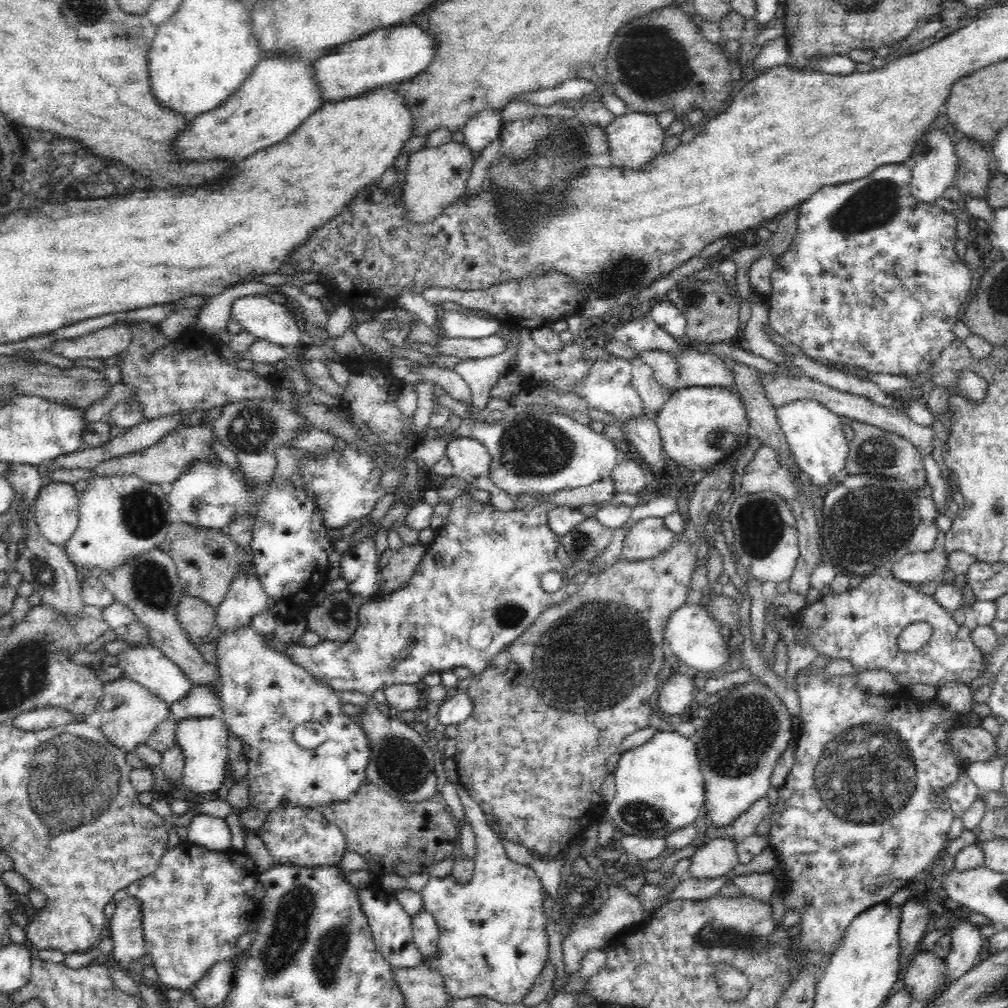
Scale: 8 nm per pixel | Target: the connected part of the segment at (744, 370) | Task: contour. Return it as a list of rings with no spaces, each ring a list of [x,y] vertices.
[[[725,354],[716,355],[724,361],[726,369],[730,369],[732,375],[734,375],[734,385],[736,386],[742,404],[744,404],[750,426],[752,426],[752,430],[756,431],[756,436],[760,438],[764,445],[773,446],[773,449],[777,451],[778,458],[780,458],[782,463],[785,463],[785,466],[796,468],[797,462],[788,446],[786,435],[782,432],[777,417],[777,408],[770,403],[770,399],[766,395],[764,382],[761,381],[762,373],[747,364],[742,364],[739,360],[734,360],[731,356],[725,356]]]

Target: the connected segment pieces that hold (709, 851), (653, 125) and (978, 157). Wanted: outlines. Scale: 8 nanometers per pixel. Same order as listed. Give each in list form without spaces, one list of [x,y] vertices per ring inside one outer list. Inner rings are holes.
[[[731,837],[710,839],[691,858],[689,875],[696,879],[716,879],[739,866],[741,847]]]
[[[632,111],[614,117],[612,122],[604,127],[604,133],[612,166],[634,171],[649,165],[649,162],[662,150],[665,139],[664,131],[660,129],[656,116]]]
[[[966,136],[955,140],[955,153],[957,156],[957,173],[955,176],[955,185],[960,188],[961,192],[967,196],[984,199],[993,178],[991,159],[989,153],[982,149],[982,144],[978,141],[968,139]]]

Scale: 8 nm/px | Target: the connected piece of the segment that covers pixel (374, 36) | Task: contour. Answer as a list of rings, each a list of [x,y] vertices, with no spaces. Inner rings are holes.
[[[405,23],[373,30],[312,62],[322,105],[358,98],[383,86],[396,86],[420,74],[434,56],[433,40],[422,27]]]

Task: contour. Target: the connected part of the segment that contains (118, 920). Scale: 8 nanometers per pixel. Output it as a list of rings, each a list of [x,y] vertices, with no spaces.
[[[128,896],[116,904],[115,913],[108,920],[105,935],[112,941],[110,963],[127,970],[132,961],[141,961],[147,953],[141,925],[142,913],[138,901]]]

